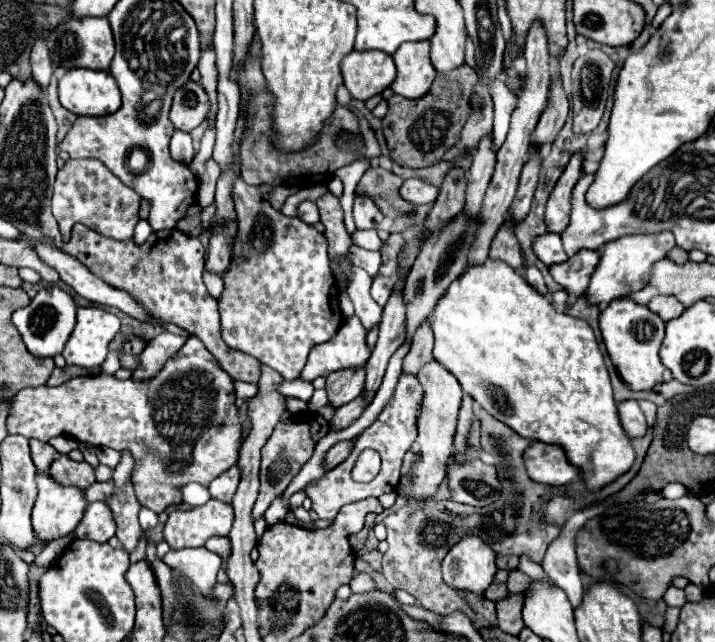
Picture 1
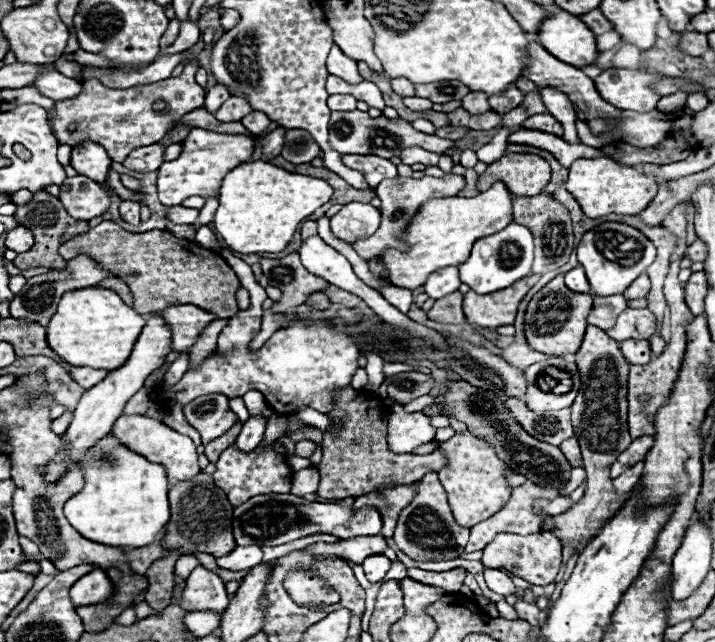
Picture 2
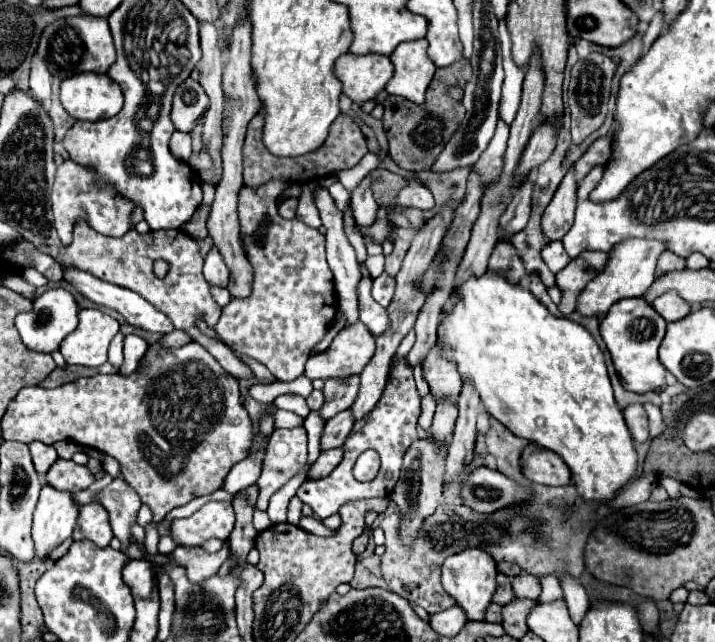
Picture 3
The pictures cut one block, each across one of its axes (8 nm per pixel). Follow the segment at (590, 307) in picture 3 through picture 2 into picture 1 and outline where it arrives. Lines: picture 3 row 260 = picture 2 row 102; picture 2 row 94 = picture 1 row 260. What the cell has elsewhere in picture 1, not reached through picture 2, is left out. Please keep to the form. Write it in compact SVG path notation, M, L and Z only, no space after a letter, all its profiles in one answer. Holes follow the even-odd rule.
M664 232L664 234L634 234L634 236L624 236L618 240L608 242L600 254L600 264L596 272L590 278L590 286L586 290L586 302L592 306L600 304L610 304L616 298L628 296L630 292L636 292L648 284L652 264L658 262L660 258L666 256L666 252L674 248L674 236Z

